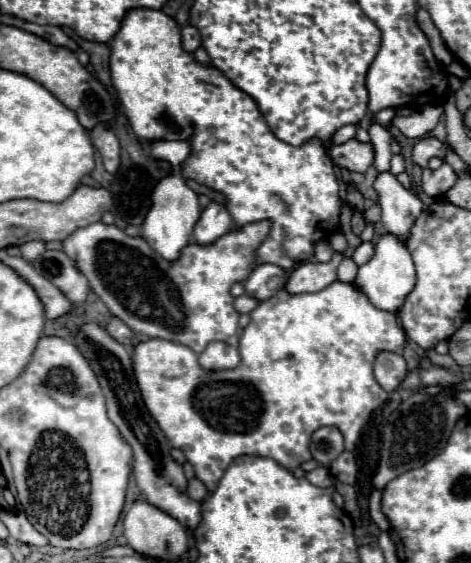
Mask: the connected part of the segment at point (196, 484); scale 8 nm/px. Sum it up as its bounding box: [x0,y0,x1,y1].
[187,478,207,502]

